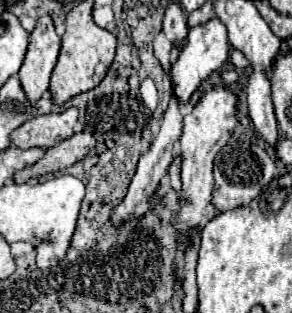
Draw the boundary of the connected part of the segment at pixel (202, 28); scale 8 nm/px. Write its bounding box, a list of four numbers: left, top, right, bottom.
[170,17,230,101]

